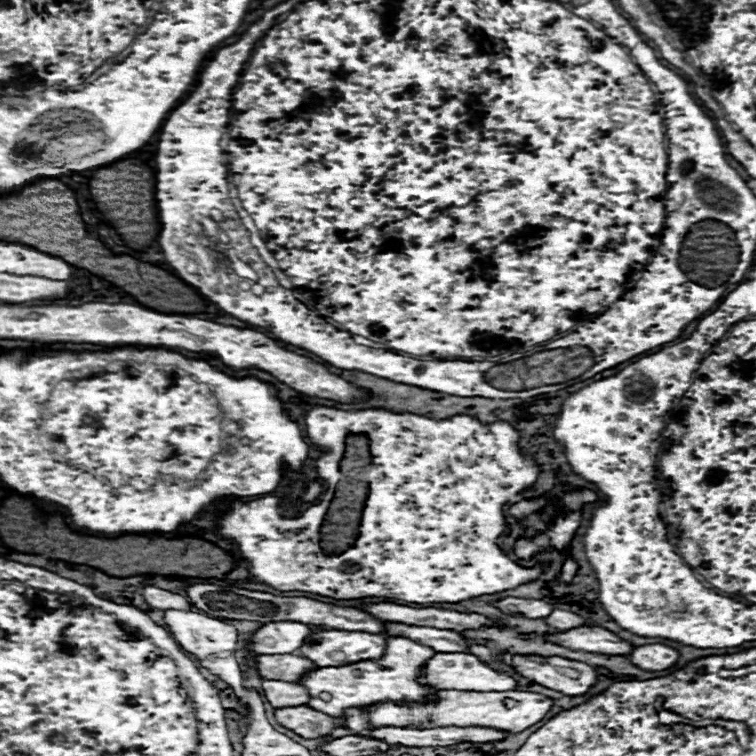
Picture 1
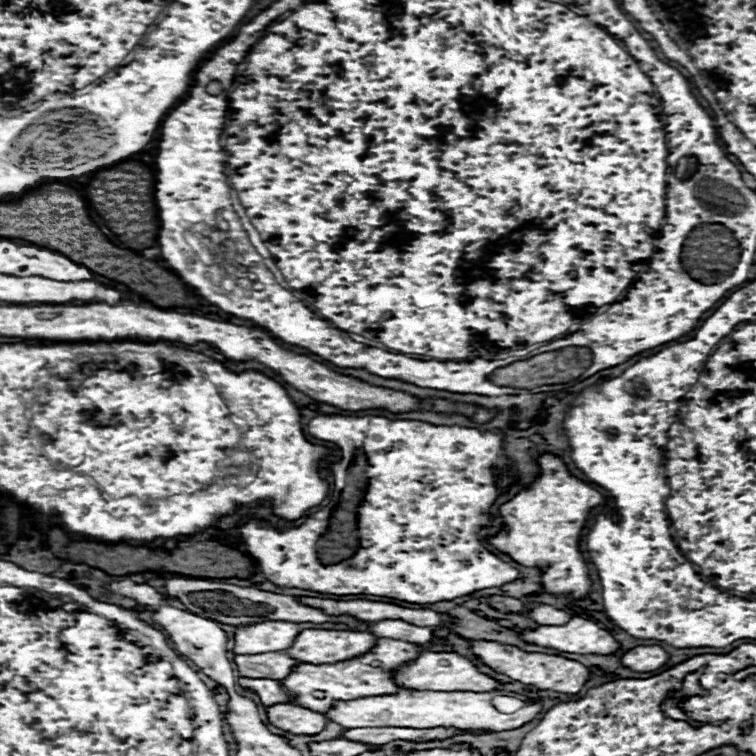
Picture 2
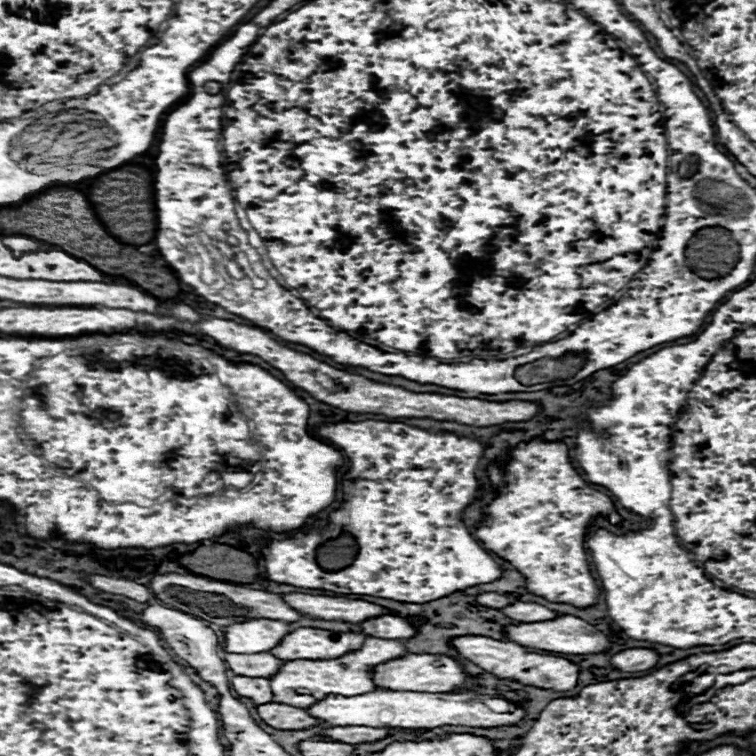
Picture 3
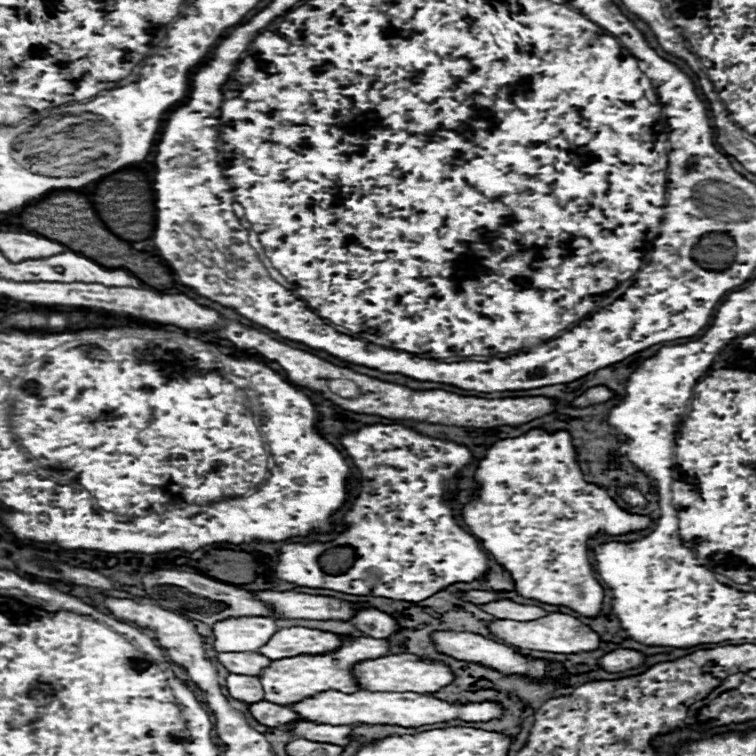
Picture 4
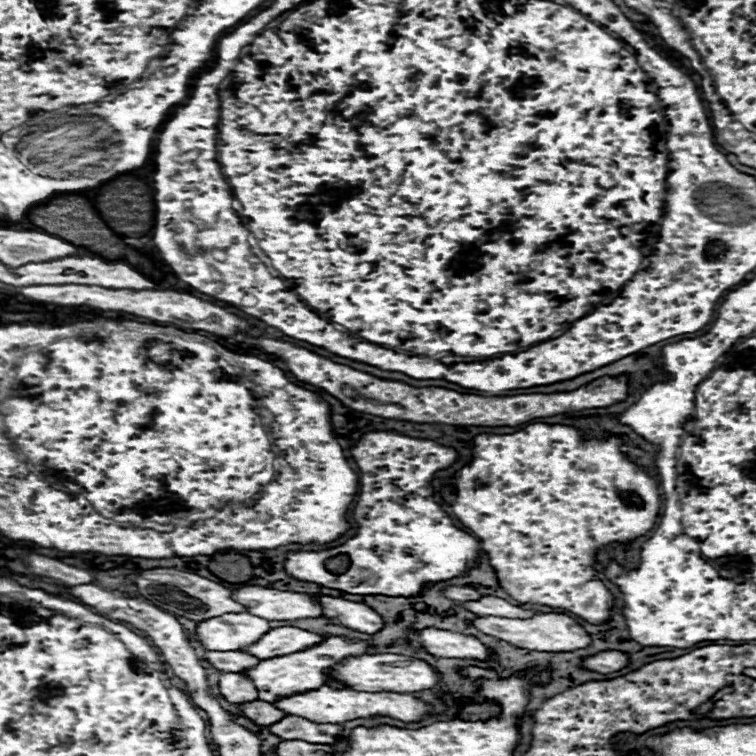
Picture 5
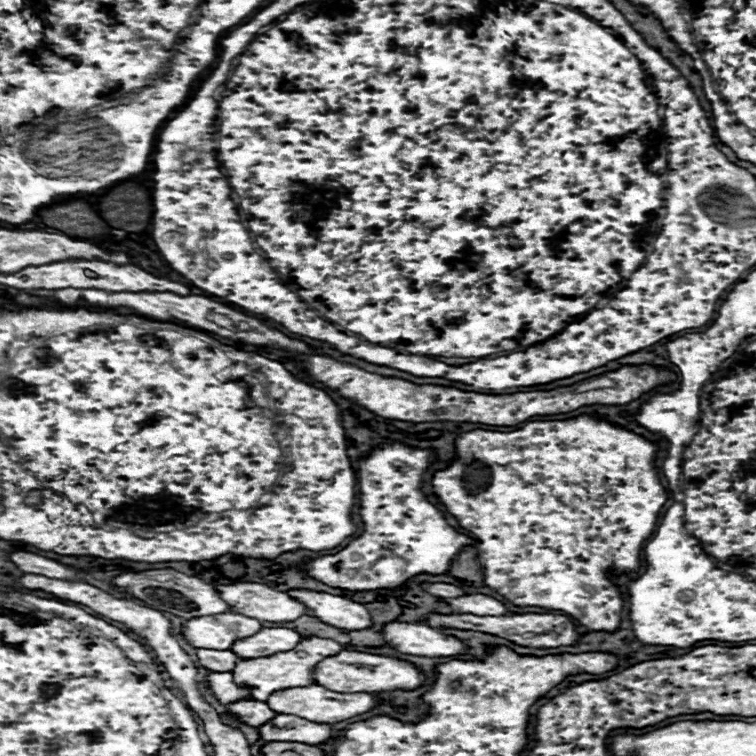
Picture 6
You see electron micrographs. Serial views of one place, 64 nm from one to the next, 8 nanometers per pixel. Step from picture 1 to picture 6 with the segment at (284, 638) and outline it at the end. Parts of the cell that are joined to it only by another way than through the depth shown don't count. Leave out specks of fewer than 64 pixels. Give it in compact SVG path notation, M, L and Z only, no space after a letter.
M236 612L192 618L184 624L182 636L194 648L230 650L234 640L244 640L262 630L262 622Z

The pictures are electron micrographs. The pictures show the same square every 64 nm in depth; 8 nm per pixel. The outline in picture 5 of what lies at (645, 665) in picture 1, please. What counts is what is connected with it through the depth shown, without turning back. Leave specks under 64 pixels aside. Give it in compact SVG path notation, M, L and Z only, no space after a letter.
M606 650L606 652L600 652L596 656L586 658L584 666L590 668L590 670L596 670L600 674L618 672L618 670L628 666L628 654L620 652L620 650Z

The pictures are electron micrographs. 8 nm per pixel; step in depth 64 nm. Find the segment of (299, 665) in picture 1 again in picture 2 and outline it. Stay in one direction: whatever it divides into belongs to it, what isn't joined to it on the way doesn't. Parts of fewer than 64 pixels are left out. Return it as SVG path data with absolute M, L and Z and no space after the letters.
M266 652L266 656L236 656L234 664L240 676L270 676L272 680L282 680L292 672L294 664L302 662L290 660L282 652Z

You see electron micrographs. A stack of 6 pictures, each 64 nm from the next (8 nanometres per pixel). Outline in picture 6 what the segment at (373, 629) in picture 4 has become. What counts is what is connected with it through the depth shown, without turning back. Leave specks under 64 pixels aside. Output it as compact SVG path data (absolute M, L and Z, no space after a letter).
M290 590L290 596L304 602L314 616L318 616L322 622L344 628L344 630L364 630L372 628L372 616L366 610L366 606L346 600L342 596L332 596L326 592L314 592L314 590Z

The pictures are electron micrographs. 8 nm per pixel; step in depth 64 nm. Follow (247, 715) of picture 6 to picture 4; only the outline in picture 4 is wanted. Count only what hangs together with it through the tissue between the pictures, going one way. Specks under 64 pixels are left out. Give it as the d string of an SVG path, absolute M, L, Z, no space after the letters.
M266 700L250 704L250 712L260 724L270 726L270 728L290 724L290 720L302 720L302 716L298 716L298 712L294 712L290 706L272 704L272 702L266 702Z

